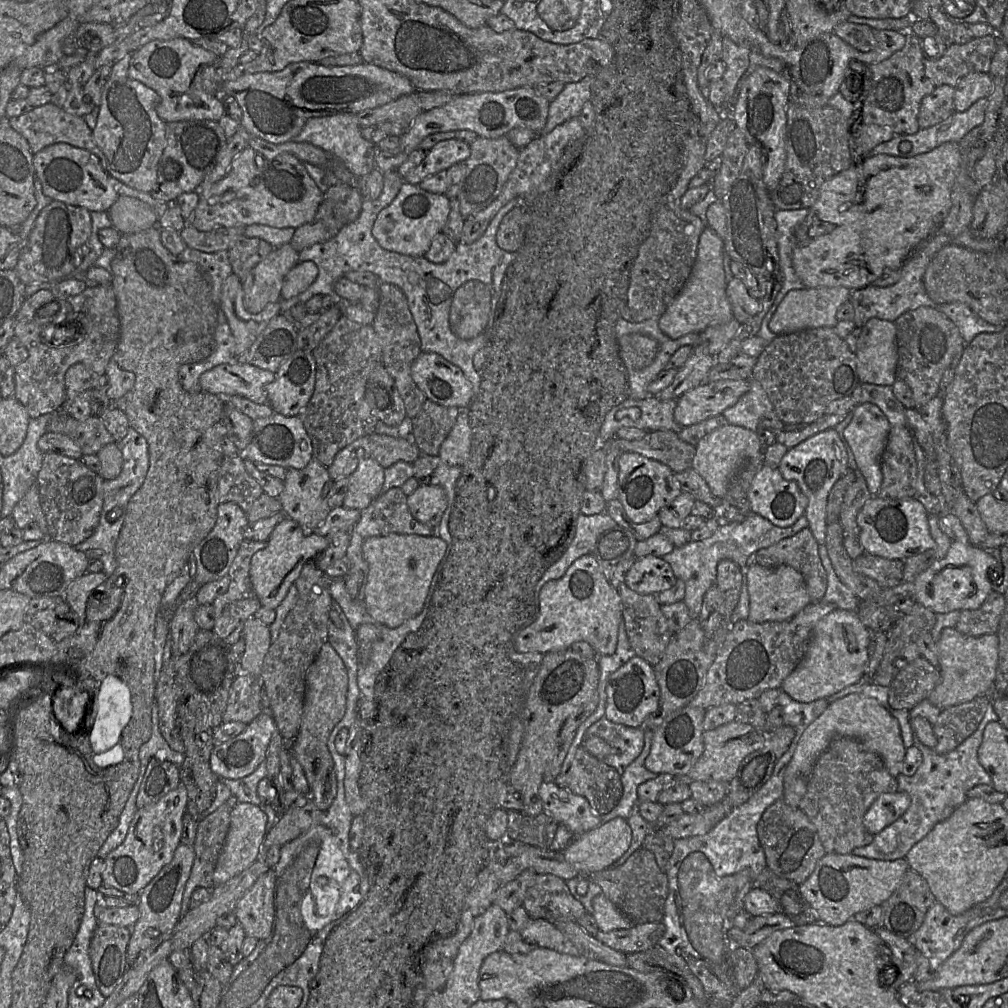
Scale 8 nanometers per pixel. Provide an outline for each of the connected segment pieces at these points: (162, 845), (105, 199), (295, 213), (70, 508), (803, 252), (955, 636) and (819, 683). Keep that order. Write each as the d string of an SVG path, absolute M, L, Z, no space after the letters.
M180 782L176 789L167 793L156 803L137 809L124 841L104 859L104 869L102 872L103 884L127 894L139 894L161 869L173 859L174 852L180 844L183 816L186 812L187 803L187 789Z
M67 143L52 144L34 154L33 166L36 177L41 181L44 195L52 200L84 207L89 212L107 212L119 195L116 191L118 180L101 167L95 156L87 150L71 146Z
M246 147L233 159L229 172L223 178L200 190L199 202L188 223L204 232L219 226L246 227L253 224L296 229L313 220L323 200L324 193L297 157L283 153L273 159L266 159L254 149Z
M55 453L44 454L36 484L47 521L46 537L73 547L88 539L100 520L104 501L103 483L104 479L80 460Z
M946 142L935 149L914 157L899 157L880 154L864 158L825 181L816 202L809 208L806 218L794 232L794 249L792 263L797 277L805 288L846 287L850 290L864 288L873 284L885 271L901 270L904 264L916 255L940 230L952 205L952 190L961 165L959 143Z
M947 627L941 631L936 646L939 658L939 682L927 698L930 703L942 710L969 702L988 692L995 680L998 661L996 633L973 637L958 632L954 627Z
M835 609L821 618L815 625L807 650L796 668L783 680L780 689L790 698L800 703L826 699L847 686L863 679L868 659L867 647L870 631L862 623L857 611Z

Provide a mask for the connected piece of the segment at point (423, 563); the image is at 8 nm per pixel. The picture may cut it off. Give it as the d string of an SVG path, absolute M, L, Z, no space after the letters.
M382 534L367 538L362 553L368 564L363 602L379 624L396 628L421 613L432 578L443 559L447 543L438 535Z

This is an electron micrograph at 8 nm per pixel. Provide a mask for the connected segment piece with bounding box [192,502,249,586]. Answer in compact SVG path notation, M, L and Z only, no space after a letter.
M225 502L218 505L217 520L213 529L192 552L192 556L196 560L196 574L193 578L194 582L202 586L228 575L229 568L237 554L240 544L244 540L244 528L248 525L247 513L236 503Z

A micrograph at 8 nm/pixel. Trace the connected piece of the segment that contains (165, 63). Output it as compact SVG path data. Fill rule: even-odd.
M185 38L154 40L133 53L128 77L143 83L160 96L156 111L165 123L189 120L218 122L225 108L215 94L204 90L202 73L207 65L219 59L214 53L193 45Z

